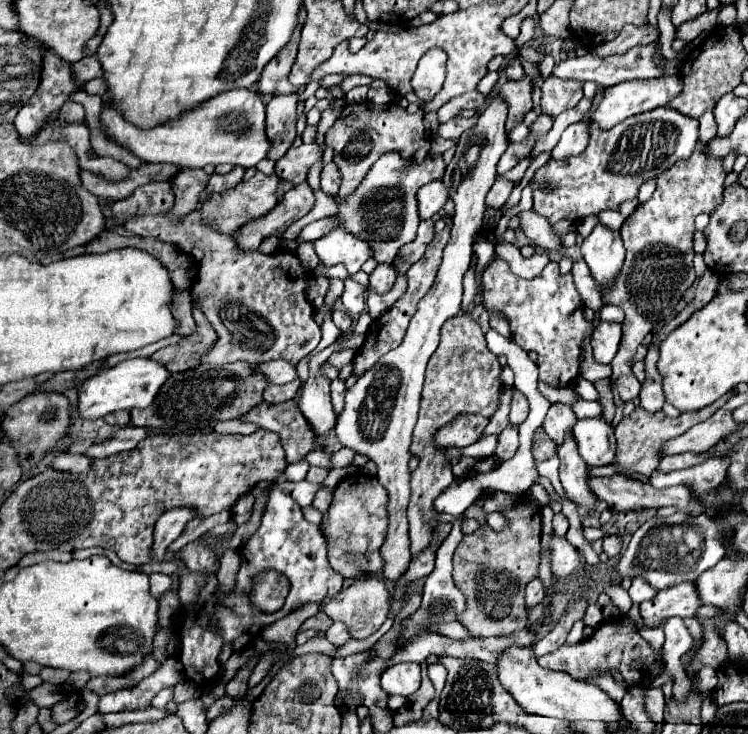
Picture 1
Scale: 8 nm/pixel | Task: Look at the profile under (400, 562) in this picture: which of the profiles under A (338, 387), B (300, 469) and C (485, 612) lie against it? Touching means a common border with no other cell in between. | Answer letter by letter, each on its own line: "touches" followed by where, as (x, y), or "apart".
A: touches (344, 401)
B: apart
C: apart

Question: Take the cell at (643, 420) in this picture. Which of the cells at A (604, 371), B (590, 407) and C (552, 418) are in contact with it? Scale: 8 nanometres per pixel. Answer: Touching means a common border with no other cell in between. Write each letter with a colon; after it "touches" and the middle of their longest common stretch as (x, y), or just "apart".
A: apart
B: apart
C: apart

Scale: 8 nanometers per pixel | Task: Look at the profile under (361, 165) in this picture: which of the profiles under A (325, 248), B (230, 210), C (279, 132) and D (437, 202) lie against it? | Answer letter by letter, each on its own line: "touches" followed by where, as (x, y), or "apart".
A: apart
B: apart
C: apart
D: apart

